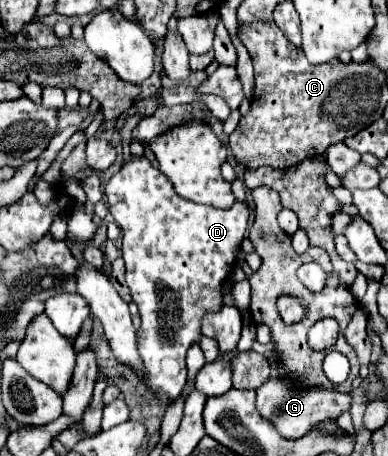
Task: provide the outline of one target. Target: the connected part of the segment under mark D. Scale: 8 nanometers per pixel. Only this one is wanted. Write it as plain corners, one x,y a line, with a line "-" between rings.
132,157
128,167
120,169
114,177
106,181
106,203
120,225
122,231
122,257
126,261
126,283
130,287
130,295
140,309
142,325
136,333
138,337
138,353
142,357
144,375
138,379
140,389
146,393
164,393
170,399
176,399
186,383
186,351
198,341
200,335
200,319
204,311
212,307
220,307
220,283
228,279
236,257
234,249
244,239
248,225
248,205
244,201
234,201
230,209
216,209
210,205
200,205
176,195
168,177
150,165
146,157

